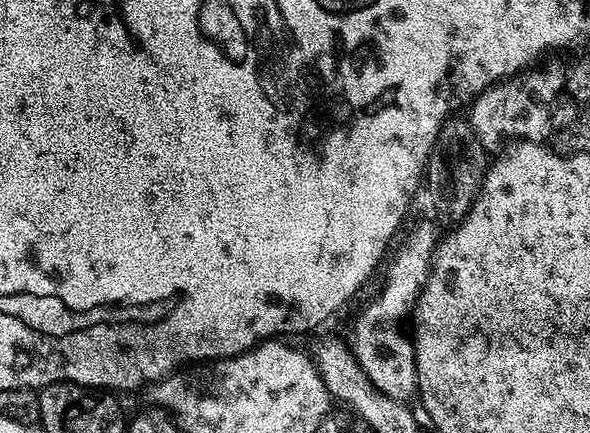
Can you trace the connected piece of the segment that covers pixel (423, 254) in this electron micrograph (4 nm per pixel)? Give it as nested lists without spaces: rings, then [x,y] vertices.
[[[422,221],[410,233],[406,246],[394,257],[390,265],[390,274],[382,285],[382,290],[363,307],[350,329],[348,344],[358,358],[368,379],[387,396],[409,402],[410,396],[418,390],[418,364],[414,354],[414,342],[411,334],[401,329],[402,320],[409,318],[414,311],[414,304],[422,294],[426,281],[430,278],[431,266],[434,263],[434,251],[440,240],[434,234],[434,225]]]

